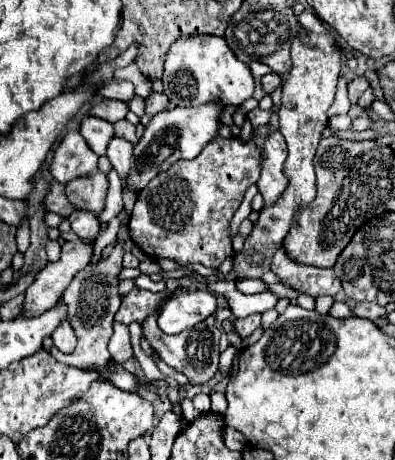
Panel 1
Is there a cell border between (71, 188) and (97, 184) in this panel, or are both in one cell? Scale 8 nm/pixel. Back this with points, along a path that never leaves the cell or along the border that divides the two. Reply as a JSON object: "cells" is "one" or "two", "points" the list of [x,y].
{"cells":"one","points":[[95,195]]}

